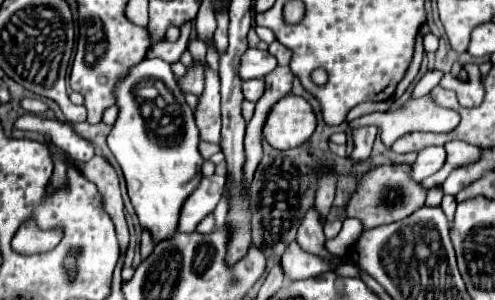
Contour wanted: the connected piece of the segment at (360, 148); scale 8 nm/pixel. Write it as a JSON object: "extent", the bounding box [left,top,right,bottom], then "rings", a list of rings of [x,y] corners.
{"extent":[349,125,377,161],"rings":[[[375,125],[359,127],[359,129],[353,129],[351,135],[353,135],[353,141],[355,141],[355,149],[353,149],[349,159],[351,161],[365,161],[371,153],[371,147],[373,147],[373,141],[375,141],[375,135],[377,135],[377,127]]]}

